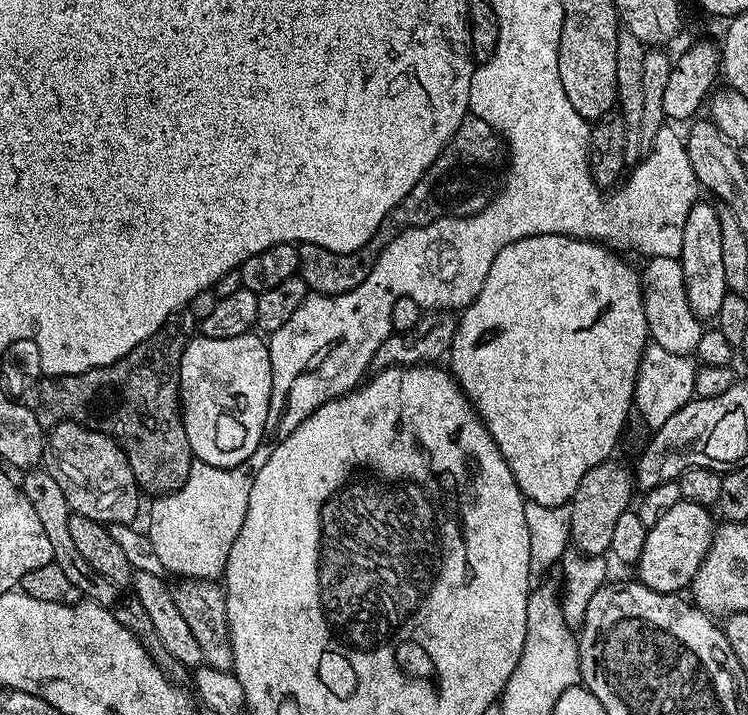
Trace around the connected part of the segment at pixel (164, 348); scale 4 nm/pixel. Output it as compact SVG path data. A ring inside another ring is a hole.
M181 310L167 320L153 336L134 346L134 350L130 350L130 354L122 359L106 366L98 366L94 370L86 370L82 374L45 379L45 384L40 388L43 415L48 415L52 422L73 420L76 424L84 424L115 440L130 462L141 493L148 495L149 492L149 497L155 498L177 492L186 482L194 463L190 442L186 442L180 406L180 362L182 350L186 348L197 328L198 321L193 318L192 313Z

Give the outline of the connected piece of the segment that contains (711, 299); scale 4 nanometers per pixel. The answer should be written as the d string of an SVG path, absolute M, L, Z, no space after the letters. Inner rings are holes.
M697 202L686 217L686 230L682 230L682 250L678 257L682 274L686 278L686 296L690 298L690 308L701 321L716 318L728 295L726 273L722 267L722 226L716 213L717 205Z

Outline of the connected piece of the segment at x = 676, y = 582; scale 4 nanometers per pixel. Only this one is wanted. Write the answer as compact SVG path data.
M680 500L678 506L673 506L646 534L646 546L642 546L642 558L634 565L635 571L640 571L639 583L646 585L655 592L680 594L691 585L692 579L698 574L706 554L712 548L712 538L716 535L717 521L712 521L712 516L707 507L698 502Z

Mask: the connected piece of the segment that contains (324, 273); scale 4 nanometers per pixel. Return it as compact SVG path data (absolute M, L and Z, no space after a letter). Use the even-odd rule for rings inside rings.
M471 114L465 116L462 123L458 126L458 130L450 138L450 142L442 150L442 154L435 162L426 170L426 174L422 174L422 178L414 186L414 190L410 190L410 194L402 201L394 215L387 216L382 222L380 231L373 234L370 242L364 248L360 248L357 252L335 252L334 250L326 250L317 244L301 244L300 250L300 271L298 273L300 279L308 283L309 289L313 293L321 296L341 296L350 290L360 288L362 282L366 282L366 278L372 272L373 266L380 259L380 253L386 246L390 246L390 242L395 238L398 225L410 228L420 228L423 224L429 224L435 220L440 220L444 216L473 216L475 212L481 212L488 203L486 198L490 194L490 188L494 184L494 176L496 174L506 174L506 154L498 154L496 144L502 139L496 129L491 128L485 120L473 116Z

